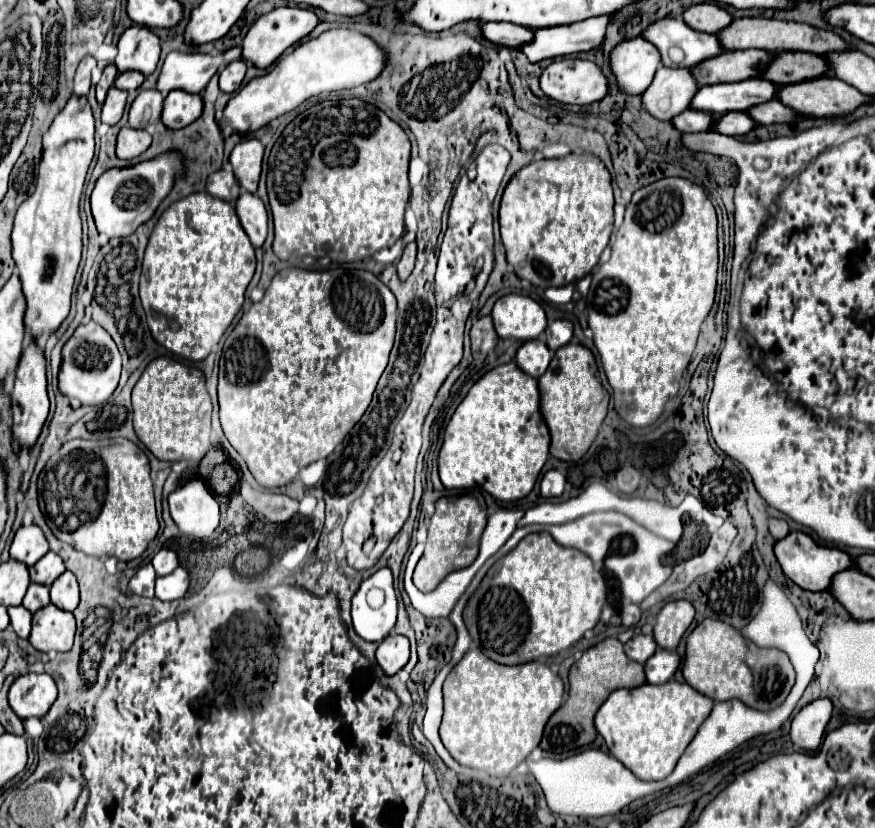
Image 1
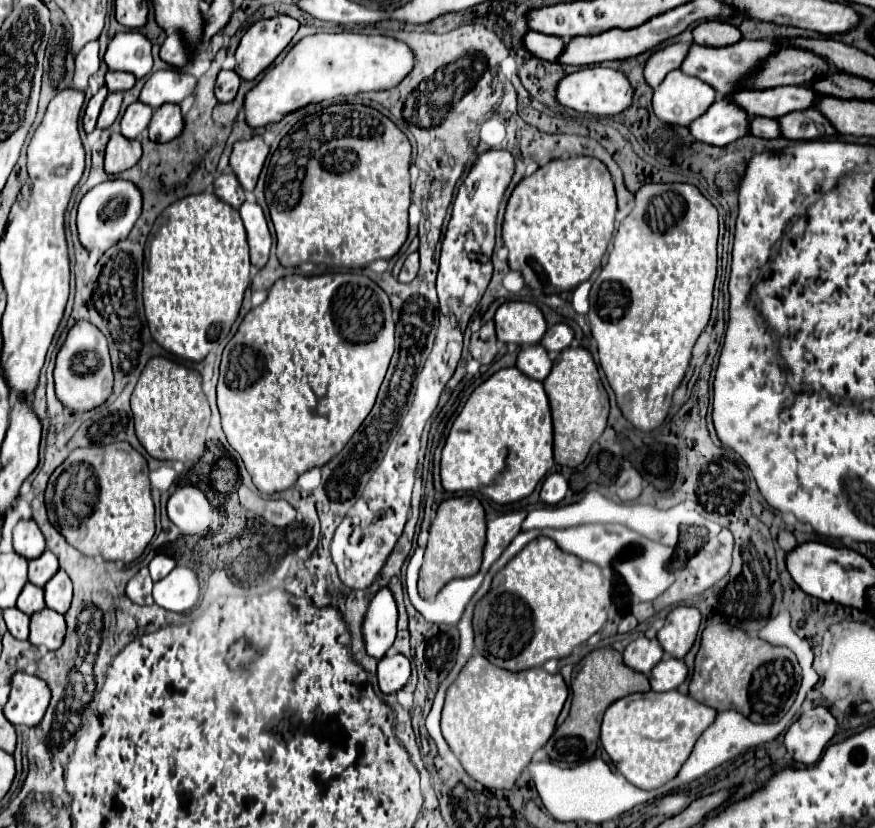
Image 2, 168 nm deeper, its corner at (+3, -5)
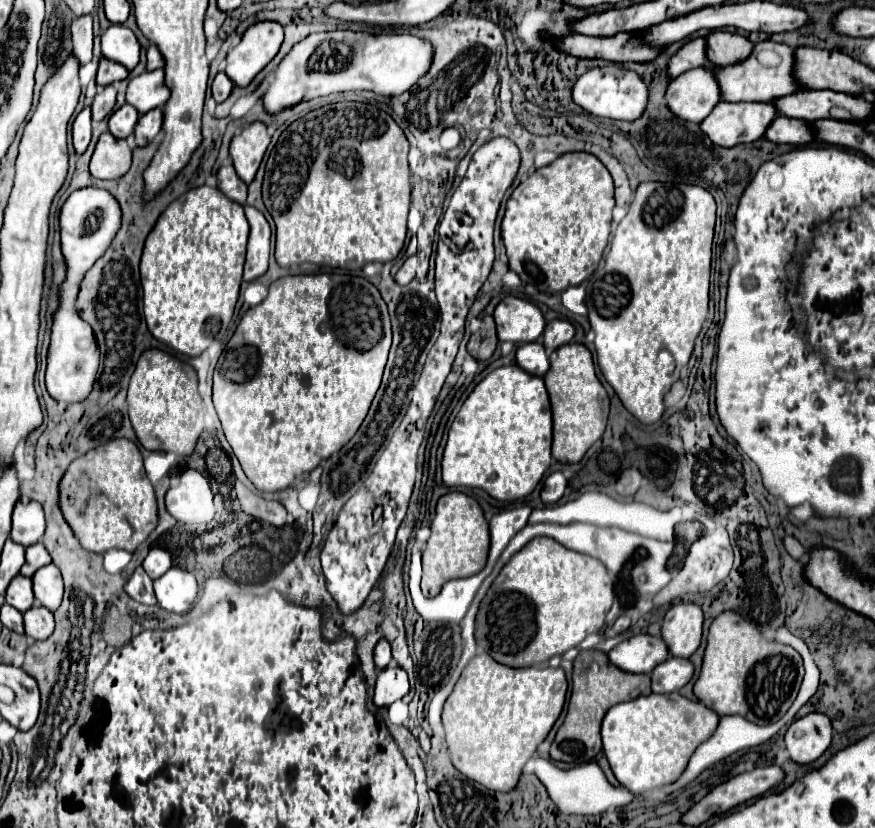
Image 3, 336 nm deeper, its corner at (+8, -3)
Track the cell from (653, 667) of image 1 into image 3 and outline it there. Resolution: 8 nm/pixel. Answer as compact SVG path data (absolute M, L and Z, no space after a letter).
M670 656L662 664L652 670L652 692L668 694L680 690L684 684L690 682L694 674L694 666L688 658L674 658Z

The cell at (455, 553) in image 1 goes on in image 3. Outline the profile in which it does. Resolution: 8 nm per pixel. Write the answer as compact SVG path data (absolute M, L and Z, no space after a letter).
M462 492L444 494L436 506L436 516L432 520L432 536L428 538L426 550L422 552L424 596L434 598L440 588L452 578L468 578L472 574L478 574L486 564L488 544L490 532L480 504Z

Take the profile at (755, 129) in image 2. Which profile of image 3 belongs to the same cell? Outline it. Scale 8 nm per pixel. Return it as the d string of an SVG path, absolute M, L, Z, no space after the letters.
M778 116L778 120L772 120L768 132L764 132L764 138L776 144L806 144L814 140L808 122L786 118L786 116Z

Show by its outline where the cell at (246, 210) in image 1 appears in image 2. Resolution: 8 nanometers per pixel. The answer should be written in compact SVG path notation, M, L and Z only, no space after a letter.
M245 202L239 208L239 212L247 230L247 240L251 248L251 264L257 268L263 268L269 260L269 250L271 250L271 232L267 228L265 214L261 206L255 202Z

